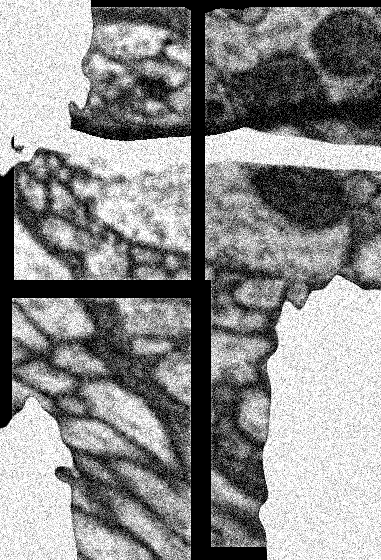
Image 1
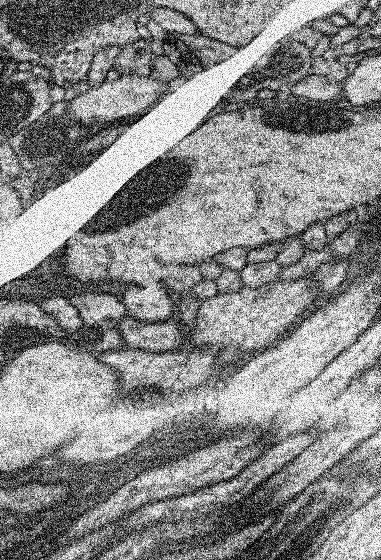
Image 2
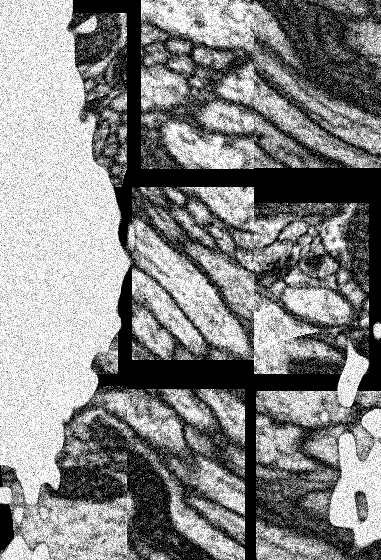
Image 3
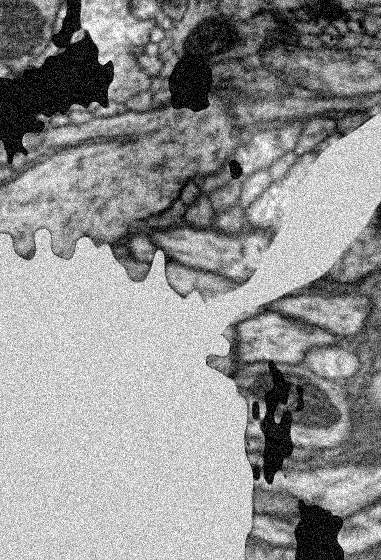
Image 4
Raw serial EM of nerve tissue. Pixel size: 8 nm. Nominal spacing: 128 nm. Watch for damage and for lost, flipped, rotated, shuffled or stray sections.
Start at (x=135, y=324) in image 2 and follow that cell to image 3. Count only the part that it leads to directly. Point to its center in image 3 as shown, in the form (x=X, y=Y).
(x=229, y=118)

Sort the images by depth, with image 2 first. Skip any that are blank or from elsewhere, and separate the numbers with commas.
2, 3, 1, 4

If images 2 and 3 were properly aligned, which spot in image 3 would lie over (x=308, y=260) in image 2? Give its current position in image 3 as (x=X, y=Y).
(x=214, y=244)

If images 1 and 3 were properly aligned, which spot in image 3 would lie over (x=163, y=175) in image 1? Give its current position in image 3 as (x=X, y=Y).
(x=111, y=550)

